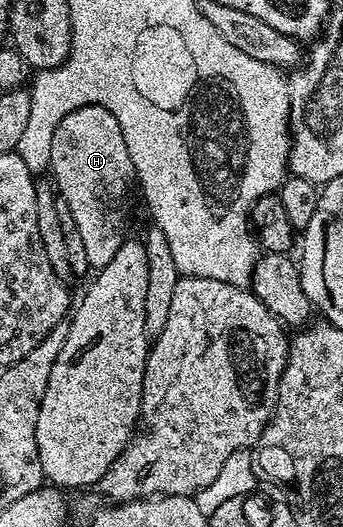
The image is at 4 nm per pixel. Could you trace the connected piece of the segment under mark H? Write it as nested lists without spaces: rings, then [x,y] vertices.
[[[81,106],[68,112],[52,136],[49,169],[54,170],[57,193],[68,204],[72,220],[76,220],[76,232],[80,232],[84,252],[88,252],[88,264],[91,268],[106,266],[124,240],[126,197],[134,172],[116,116],[102,106]]]

